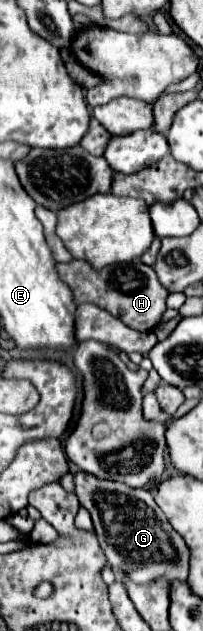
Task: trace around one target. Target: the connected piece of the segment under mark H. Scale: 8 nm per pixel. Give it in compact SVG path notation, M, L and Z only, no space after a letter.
M75 259L71 263L59 263L57 271L59 277L71 287L77 303L97 303L101 309L109 311L135 331L153 331L161 323L163 313L167 311L165 301L169 297L169 291L159 283L153 267L147 267L145 263L141 263L141 259L109 265L99 271L95 271L87 261Z

